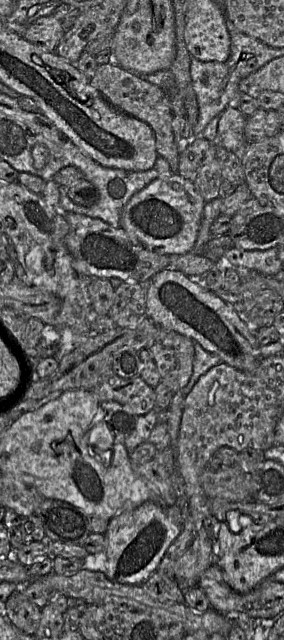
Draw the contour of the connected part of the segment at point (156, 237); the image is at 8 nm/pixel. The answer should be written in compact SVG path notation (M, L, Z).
M174 172L153 180L127 201L121 213L120 227L152 251L167 255L185 254L195 245L205 204L194 184Z

